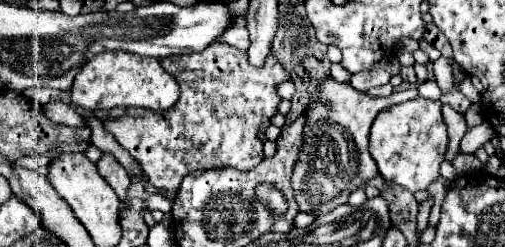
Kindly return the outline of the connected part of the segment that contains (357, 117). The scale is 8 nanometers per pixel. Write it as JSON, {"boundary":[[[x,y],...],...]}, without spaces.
{"boundary":[[[332,77],[320,83],[318,91],[314,93],[314,99],[328,101],[328,107],[310,107],[306,123],[306,145],[292,175],[292,187],[300,211],[314,211],[320,217],[334,207],[344,205],[354,189],[378,175],[374,159],[368,151],[372,121],[382,109],[390,107],[392,103],[416,99],[418,95],[418,89],[406,89],[392,93],[390,97],[368,97],[356,91],[352,85],[338,83]]]}

